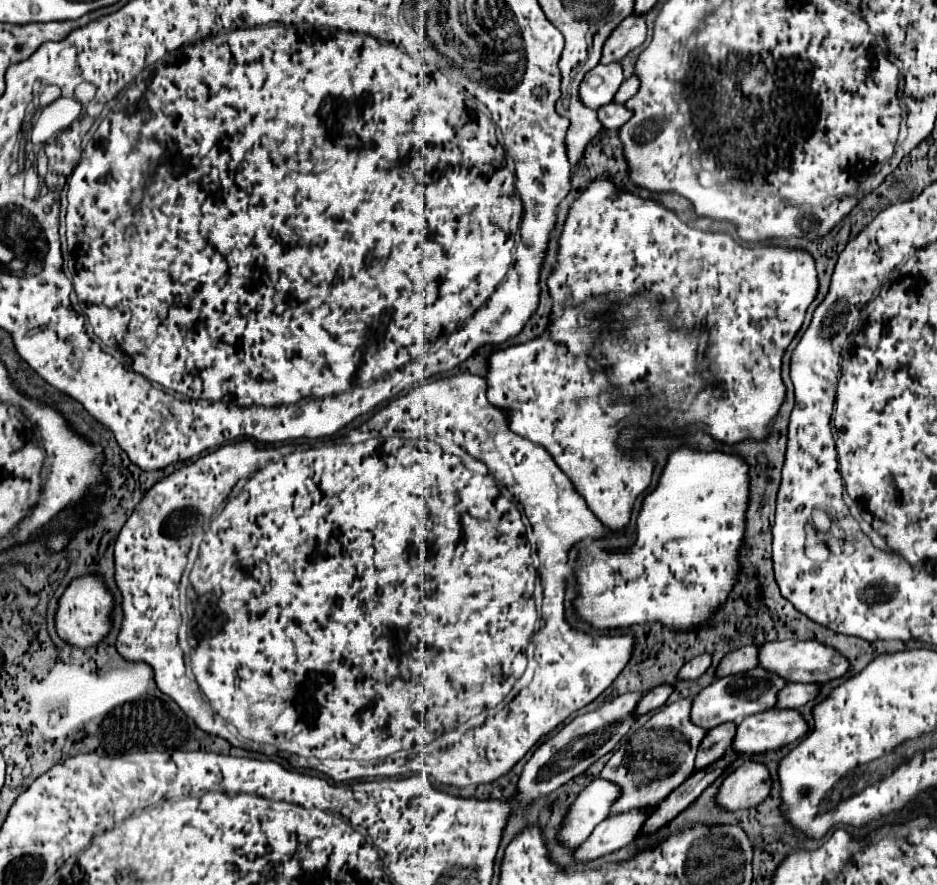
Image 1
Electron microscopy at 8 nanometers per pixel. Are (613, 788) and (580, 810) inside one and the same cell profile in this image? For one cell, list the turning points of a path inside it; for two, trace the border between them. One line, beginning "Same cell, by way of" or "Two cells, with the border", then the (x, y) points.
Same cell, by way of (596, 797)

